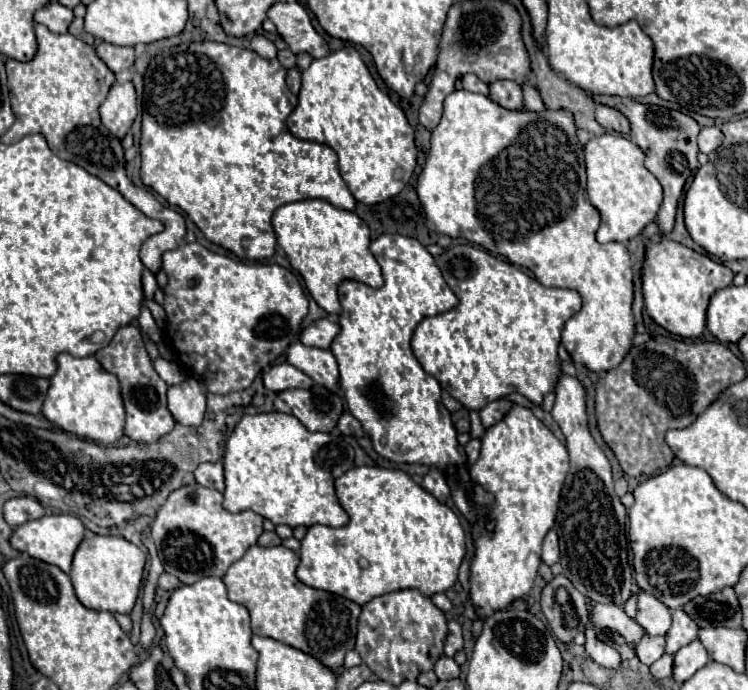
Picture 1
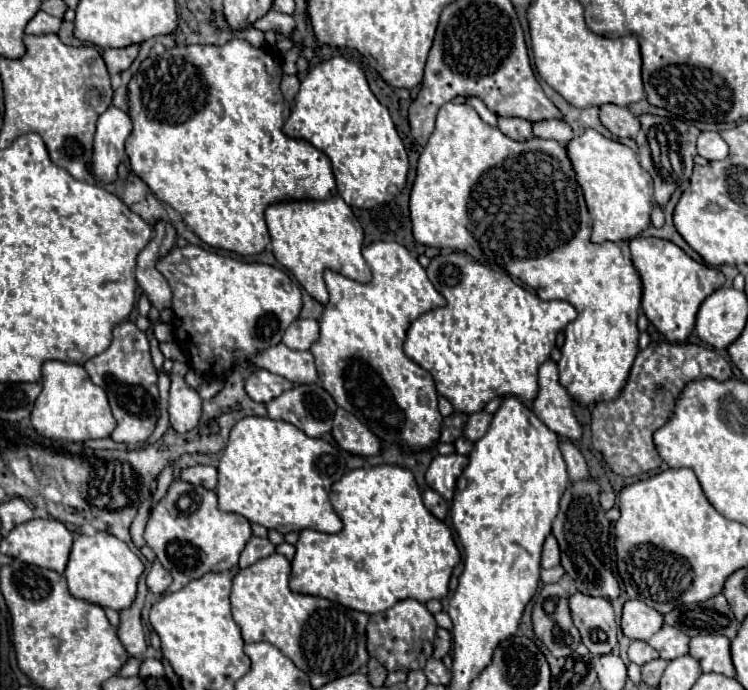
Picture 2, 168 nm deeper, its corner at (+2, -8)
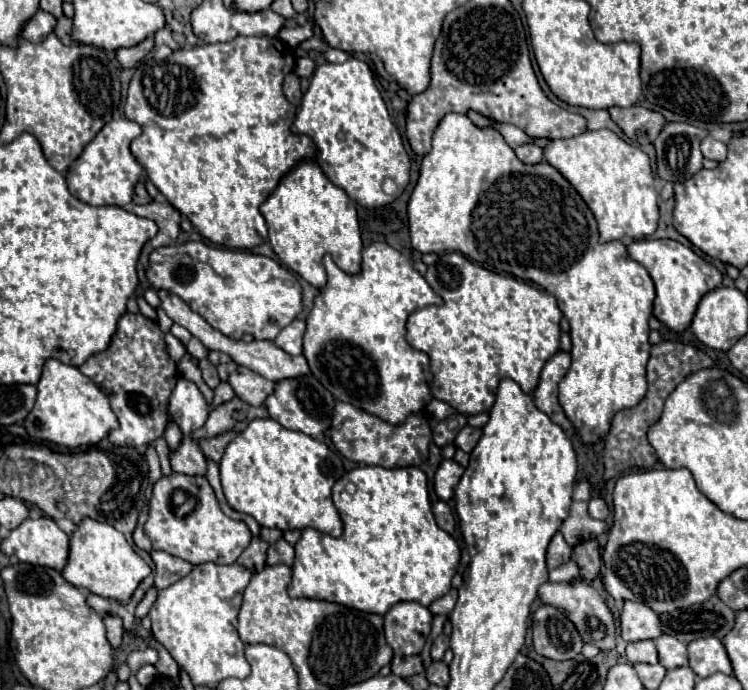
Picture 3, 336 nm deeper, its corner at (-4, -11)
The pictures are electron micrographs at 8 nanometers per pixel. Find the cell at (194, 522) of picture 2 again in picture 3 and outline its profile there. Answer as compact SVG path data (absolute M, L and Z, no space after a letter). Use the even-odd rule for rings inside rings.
M177 472L163 476L155 484L145 534L153 548L183 558L193 566L205 562L235 564L251 540L251 532L243 520L233 520L223 514L205 476L185 476Z

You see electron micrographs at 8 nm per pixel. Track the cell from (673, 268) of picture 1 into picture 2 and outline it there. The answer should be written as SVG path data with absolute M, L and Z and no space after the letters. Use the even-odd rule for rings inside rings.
M635 237L629 241L631 259L643 281L643 311L647 319L669 339L685 341L695 327L695 315L705 297L725 283L725 277L711 267L691 259L675 243L657 237Z

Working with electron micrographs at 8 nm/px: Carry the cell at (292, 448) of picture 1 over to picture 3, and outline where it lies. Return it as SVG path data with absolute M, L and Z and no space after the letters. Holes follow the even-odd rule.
M255 418L225 448L219 470L229 506L253 516L261 526L281 532L315 528L329 536L343 532L339 512L331 502L331 488L345 470L327 444L303 432L287 430L273 418Z

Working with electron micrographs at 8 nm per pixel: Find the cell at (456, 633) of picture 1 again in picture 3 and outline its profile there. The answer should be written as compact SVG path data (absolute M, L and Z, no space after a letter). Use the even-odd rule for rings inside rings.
M443 634L437 637L431 646L432 660L441 661L447 648L449 648L449 636L445 636L445 634Z

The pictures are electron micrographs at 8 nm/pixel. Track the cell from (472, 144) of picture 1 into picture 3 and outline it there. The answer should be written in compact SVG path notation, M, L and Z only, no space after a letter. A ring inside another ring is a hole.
M451 112L451 114L447 114L439 122L439 126L437 126L437 130L433 134L433 150L421 162L421 176L417 180L417 186L415 186L413 194L411 194L407 210L409 210L411 244L413 244L415 250L419 250L423 254L425 252L461 252L467 258L479 262L481 266L485 266L489 270L511 274L511 276L517 276L521 280L533 282L533 284L541 286L547 294L555 296L555 300L559 304L559 310L569 320L571 342L573 342L573 348L571 348L571 360L573 362L571 362L569 372L565 374L565 378L559 384L559 402L561 402L567 418L573 422L573 426L577 428L577 432L579 432L579 436L581 436L581 440L585 444L591 444L597 438L603 438L607 434L611 418L615 416L615 412L619 412L623 408L633 408L633 406L637 406L641 402L641 398L647 392L645 366L647 366L647 360L649 360L649 350L651 350L651 344L647 340L649 338L649 324L647 322L649 322L651 306L653 306L653 300L655 300L653 280L651 280L649 272L639 262L629 258L627 248L623 248L623 244L619 240L613 240L613 242L607 242L607 244L599 244L599 232L597 232L597 222L593 218L593 212L587 208L587 204L583 202L579 192L567 182L567 178L557 168L553 168L545 160L539 162L539 164L523 164L515 156L513 148L503 140L503 136L495 128L479 128L465 114Z

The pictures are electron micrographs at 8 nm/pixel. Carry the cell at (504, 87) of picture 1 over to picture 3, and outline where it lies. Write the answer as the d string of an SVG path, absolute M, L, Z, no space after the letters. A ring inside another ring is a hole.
M523 144L523 146L517 146L515 148L515 154L521 162L525 164L535 164L535 162L541 162L543 160L543 150L537 146L537 144Z

